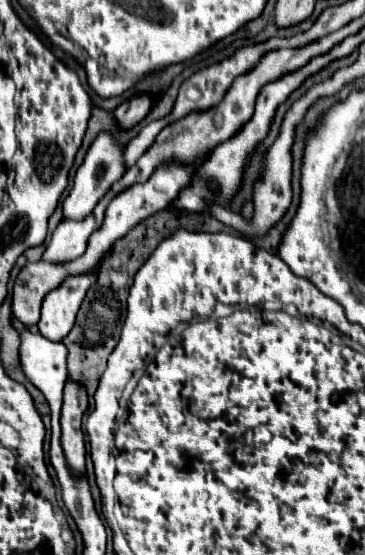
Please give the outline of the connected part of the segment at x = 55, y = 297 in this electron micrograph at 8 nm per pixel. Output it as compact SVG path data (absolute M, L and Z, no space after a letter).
M96 273L68 277L58 289L46 295L42 303L42 317L38 321L42 337L48 337L50 341L62 341L72 331L80 303L94 281Z

